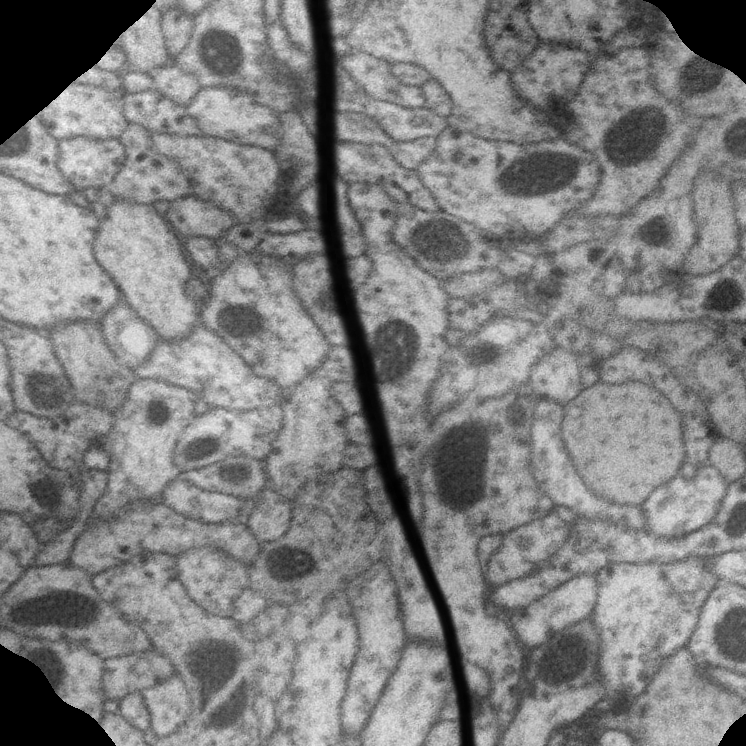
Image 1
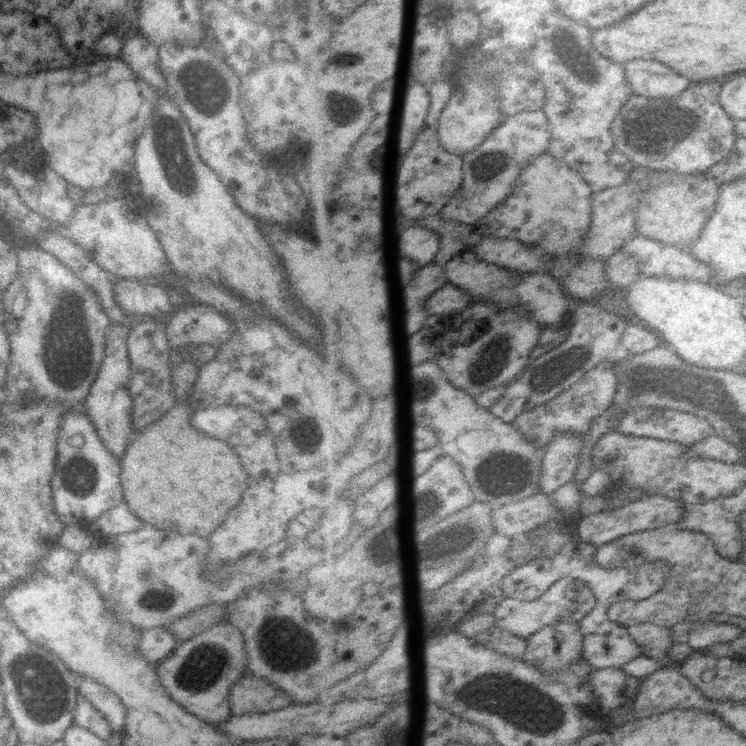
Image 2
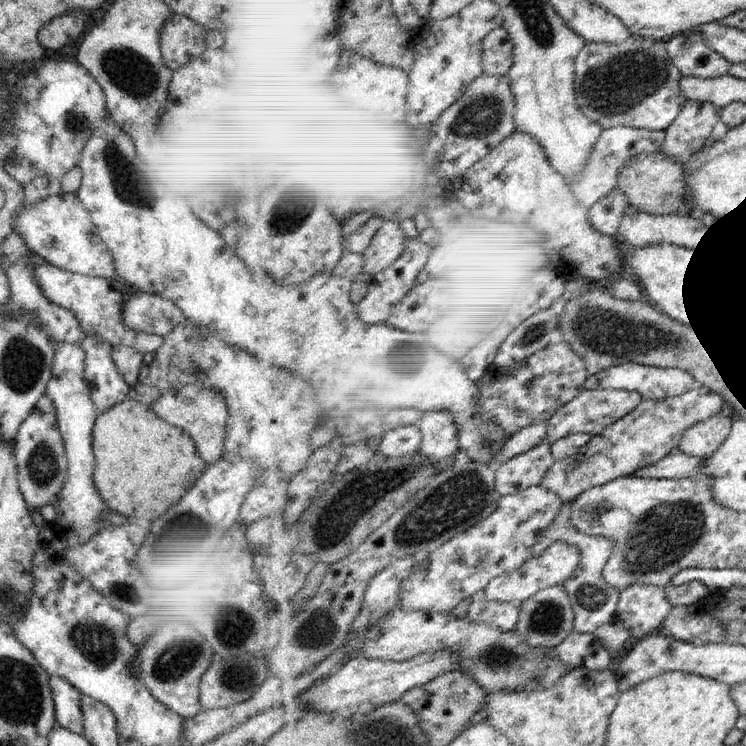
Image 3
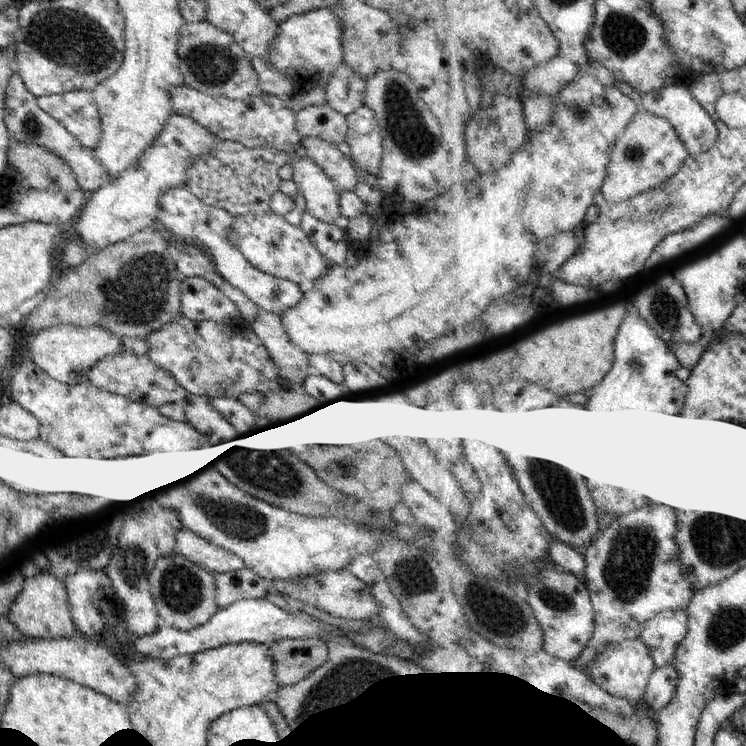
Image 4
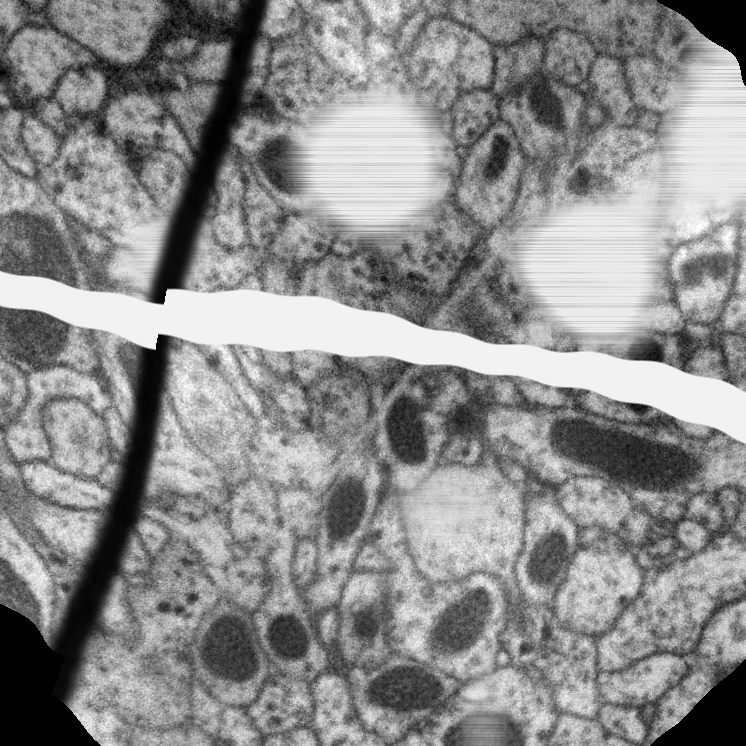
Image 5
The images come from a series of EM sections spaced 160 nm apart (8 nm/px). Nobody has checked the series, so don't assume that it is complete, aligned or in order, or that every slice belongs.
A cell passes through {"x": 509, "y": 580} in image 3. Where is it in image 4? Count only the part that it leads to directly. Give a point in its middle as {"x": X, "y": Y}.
{"x": 213, "y": 560}

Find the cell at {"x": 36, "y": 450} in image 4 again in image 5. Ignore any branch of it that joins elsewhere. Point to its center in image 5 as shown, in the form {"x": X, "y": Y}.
{"x": 6, "y": 144}

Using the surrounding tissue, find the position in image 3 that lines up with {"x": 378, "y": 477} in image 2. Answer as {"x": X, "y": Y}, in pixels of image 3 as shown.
{"x": 317, "y": 456}

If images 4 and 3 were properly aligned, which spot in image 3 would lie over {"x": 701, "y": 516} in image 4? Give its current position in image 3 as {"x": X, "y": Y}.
{"x": 20, "y": 570}

